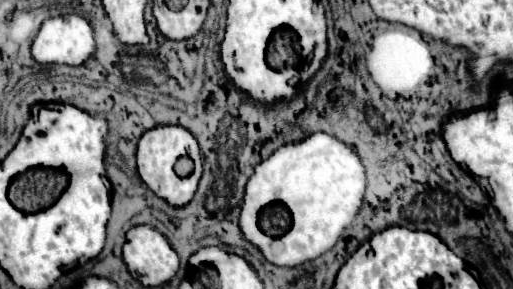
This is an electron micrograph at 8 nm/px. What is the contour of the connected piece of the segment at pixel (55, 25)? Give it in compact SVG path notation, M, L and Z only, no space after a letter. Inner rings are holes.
M57 16L47 18L35 36L31 45L32 57L39 64L67 64L67 66L81 66L87 62L95 52L93 42L93 28L83 16Z

